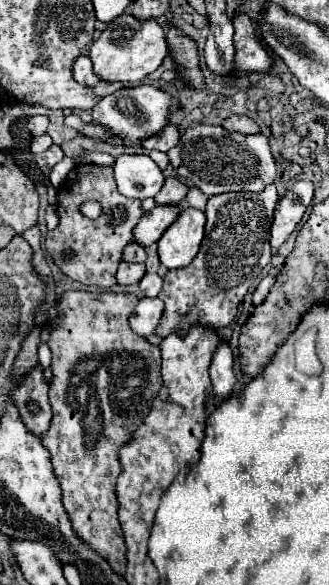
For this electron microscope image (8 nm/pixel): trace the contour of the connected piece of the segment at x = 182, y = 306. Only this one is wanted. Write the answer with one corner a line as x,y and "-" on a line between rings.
268,185
262,193
222,193
222,195
214,195
208,199
206,205
206,235
202,239
200,251
194,257
194,261
188,267
182,269
170,269
164,275
164,287
160,291
160,299
164,301
164,315
162,321
156,329
156,335
160,337
168,337
170,333
184,333
192,323
204,323
202,319
198,319
198,307
206,307
208,305
208,323
214,329
226,327
232,323
232,319
236,317
238,311
238,303
244,299
246,291
250,289
250,285
260,277
262,269
270,263
270,225
272,225
272,217
274,217
274,209
278,205
278,193
276,193
276,185

